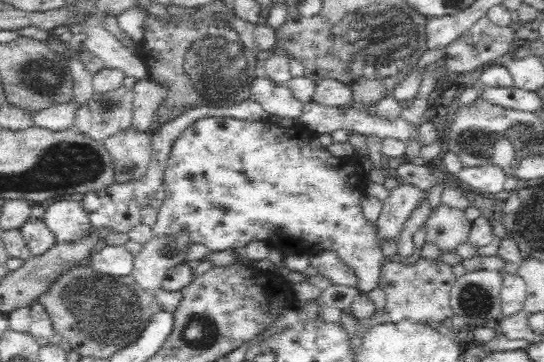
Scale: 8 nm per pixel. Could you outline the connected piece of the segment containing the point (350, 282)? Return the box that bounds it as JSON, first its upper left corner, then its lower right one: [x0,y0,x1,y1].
[309,250,360,289]

